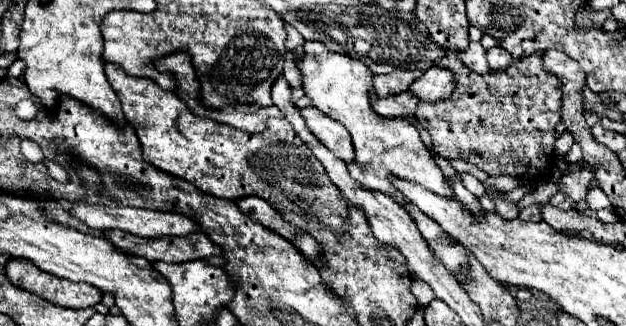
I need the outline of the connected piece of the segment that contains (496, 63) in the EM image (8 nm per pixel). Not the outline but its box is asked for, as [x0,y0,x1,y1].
[487,47,511,71]

